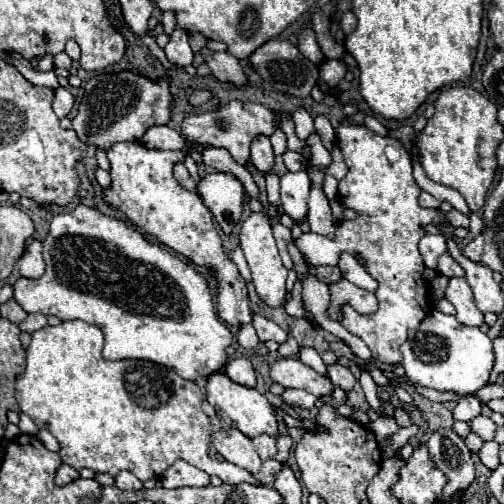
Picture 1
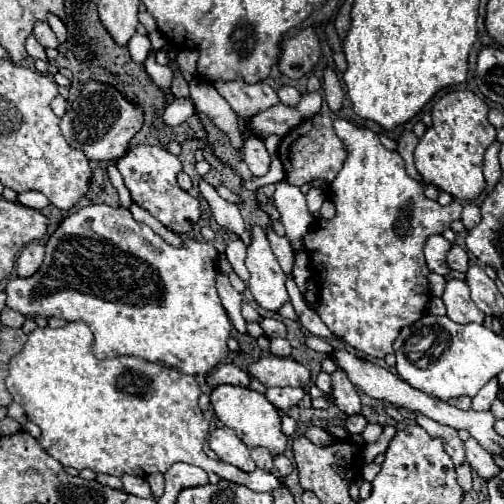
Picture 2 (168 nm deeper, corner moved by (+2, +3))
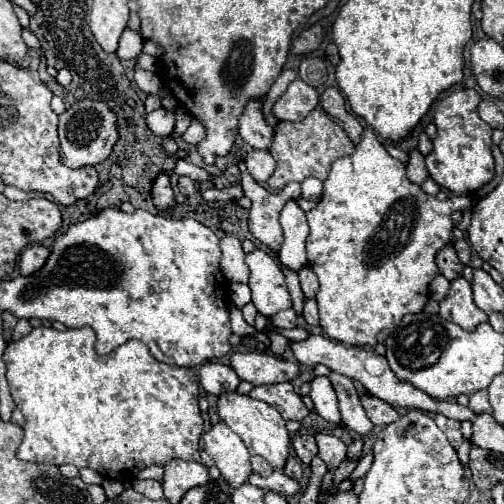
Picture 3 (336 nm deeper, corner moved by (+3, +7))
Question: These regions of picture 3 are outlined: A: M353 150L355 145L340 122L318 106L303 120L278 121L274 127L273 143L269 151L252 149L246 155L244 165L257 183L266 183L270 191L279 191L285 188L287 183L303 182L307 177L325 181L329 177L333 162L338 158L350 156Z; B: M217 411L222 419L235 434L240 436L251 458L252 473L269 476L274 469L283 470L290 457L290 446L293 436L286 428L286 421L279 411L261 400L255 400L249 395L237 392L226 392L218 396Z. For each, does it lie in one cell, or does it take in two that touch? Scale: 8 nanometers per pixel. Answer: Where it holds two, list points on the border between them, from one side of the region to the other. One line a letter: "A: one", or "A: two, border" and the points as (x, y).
A: two, border (269, 151), (276, 166), (266, 180), (266, 183)
B: two, border (252, 457), (260, 455), (273, 469)

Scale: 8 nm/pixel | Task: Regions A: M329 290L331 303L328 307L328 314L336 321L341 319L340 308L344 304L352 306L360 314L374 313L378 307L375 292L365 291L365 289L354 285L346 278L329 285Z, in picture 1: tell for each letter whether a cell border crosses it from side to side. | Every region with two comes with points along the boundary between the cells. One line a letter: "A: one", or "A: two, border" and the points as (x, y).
A: one

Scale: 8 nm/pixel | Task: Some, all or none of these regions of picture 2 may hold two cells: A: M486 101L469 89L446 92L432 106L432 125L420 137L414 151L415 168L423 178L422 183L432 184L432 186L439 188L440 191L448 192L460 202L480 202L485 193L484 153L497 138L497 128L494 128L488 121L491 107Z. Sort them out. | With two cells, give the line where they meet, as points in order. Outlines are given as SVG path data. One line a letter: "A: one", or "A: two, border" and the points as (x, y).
A: one

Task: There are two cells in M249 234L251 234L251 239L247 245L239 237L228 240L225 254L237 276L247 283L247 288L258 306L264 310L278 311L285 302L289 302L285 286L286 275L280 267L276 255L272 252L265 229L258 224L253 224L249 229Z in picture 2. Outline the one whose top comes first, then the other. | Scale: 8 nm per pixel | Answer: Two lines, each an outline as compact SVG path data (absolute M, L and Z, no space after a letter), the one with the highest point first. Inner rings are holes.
M253 224L249 229L251 239L247 244L246 269L250 273L247 288L260 308L278 311L289 295L285 286L286 275L263 229Z
M239 237L230 239L225 247L225 254L236 272L237 276L242 279L244 283L249 282L250 273L246 269L245 259L247 255L247 245L242 242Z

